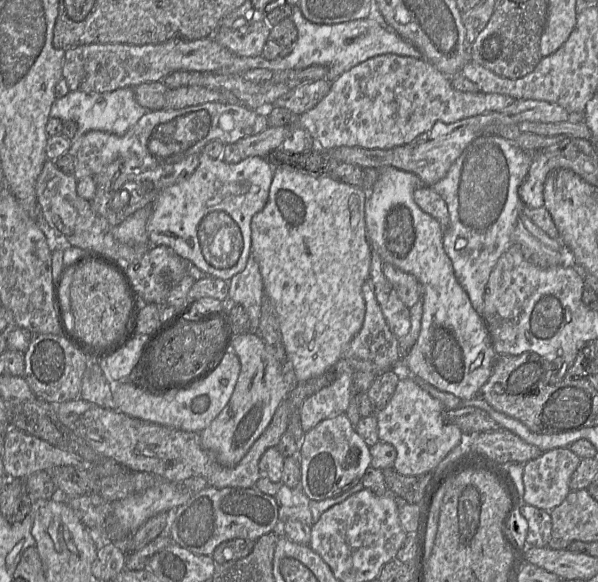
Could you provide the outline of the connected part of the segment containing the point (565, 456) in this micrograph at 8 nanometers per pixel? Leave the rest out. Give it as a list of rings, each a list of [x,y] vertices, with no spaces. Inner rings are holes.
[[[555,448],[523,464],[525,504],[551,511],[570,492],[570,480],[581,458],[569,448]]]

